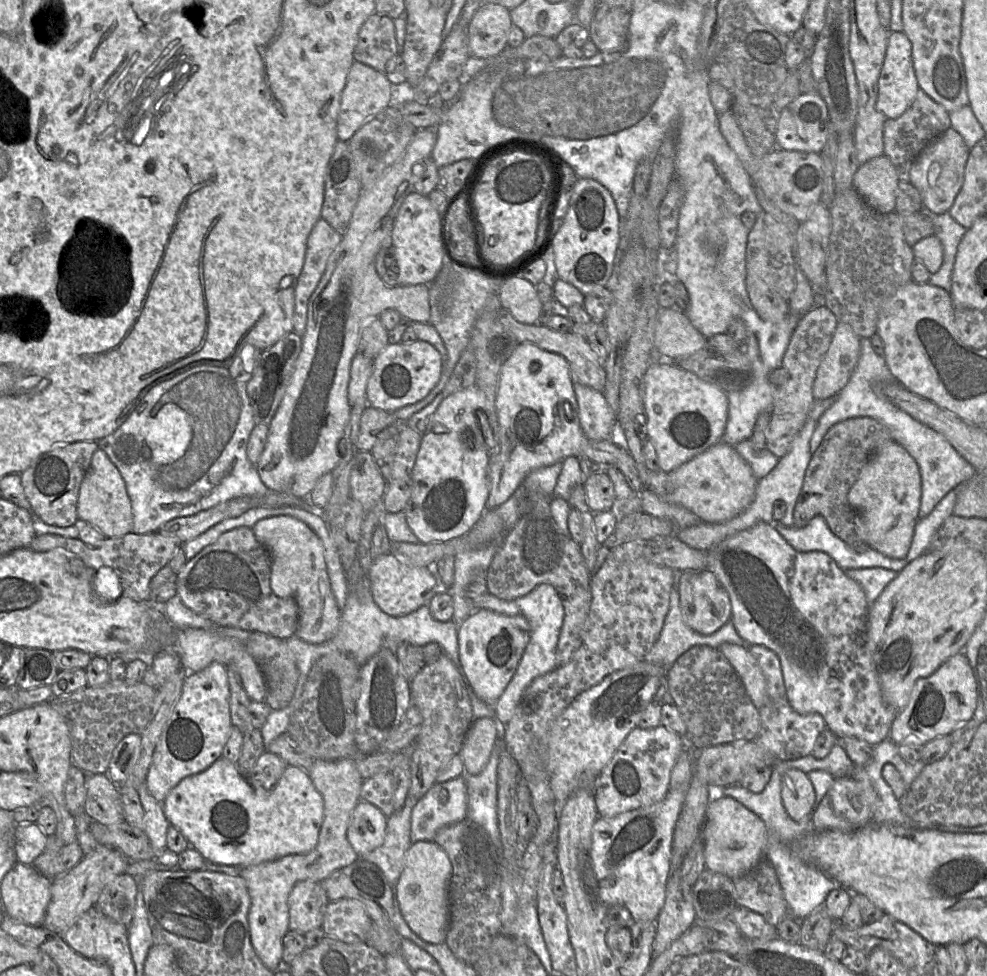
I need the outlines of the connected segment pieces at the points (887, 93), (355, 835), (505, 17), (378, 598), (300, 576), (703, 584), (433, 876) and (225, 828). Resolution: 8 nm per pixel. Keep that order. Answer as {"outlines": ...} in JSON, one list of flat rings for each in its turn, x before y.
{"outlines":[[[903,31,889,32,885,58,878,79,877,110,882,112,888,119,898,118,913,103,919,89,910,40]],[[360,800,353,809,347,839,360,856,380,846,384,840,387,817,373,804]],[[482,3,467,26,470,57,497,57,508,46,512,26,508,9,499,4]],[[391,553,375,558,366,576,375,603,390,616,407,615,423,605,429,605,436,593,445,590,442,581,428,566,408,565]],[[288,515,264,518,252,531,271,557,270,586,279,598,292,598,299,610,295,636,311,644,331,639,340,624,341,609,333,596,323,547,315,532,302,521]],[[709,570,675,572,680,609,685,623,695,632,710,635,731,620,731,602,725,589]],[[434,841,411,843,403,871,394,887,401,915,410,929,432,944,445,942,449,926,448,885,452,865,446,852]],[[219,758,206,770,185,777,168,793,162,808,170,826,175,826,208,863,245,867,279,859,290,854,305,854,317,845,323,822,323,798,309,774,287,765,271,789,255,786,238,771,235,763]]]}

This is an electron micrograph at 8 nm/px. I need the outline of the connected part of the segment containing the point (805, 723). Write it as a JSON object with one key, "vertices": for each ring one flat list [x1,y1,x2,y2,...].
{"vertices":[[749,645,751,654,757,660,766,680,766,696,760,709,761,727,758,743,783,761,796,760,812,754,820,734,827,724,820,714,800,714,789,703,781,663,778,656,761,645]]}

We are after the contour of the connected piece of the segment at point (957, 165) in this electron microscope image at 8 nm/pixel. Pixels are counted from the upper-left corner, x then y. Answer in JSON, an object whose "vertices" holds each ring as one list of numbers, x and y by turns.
{"vertices":[[952,127,929,143,914,160,909,176,919,191,923,205,937,213,948,213,964,183,965,166,970,149]]}

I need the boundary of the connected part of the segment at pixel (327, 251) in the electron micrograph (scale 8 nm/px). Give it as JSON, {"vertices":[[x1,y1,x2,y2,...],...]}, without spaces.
{"vertices":[[320,218,311,230,303,267,295,287,293,331,302,337,307,323,308,303,326,268,327,260,341,241,341,235]]}

